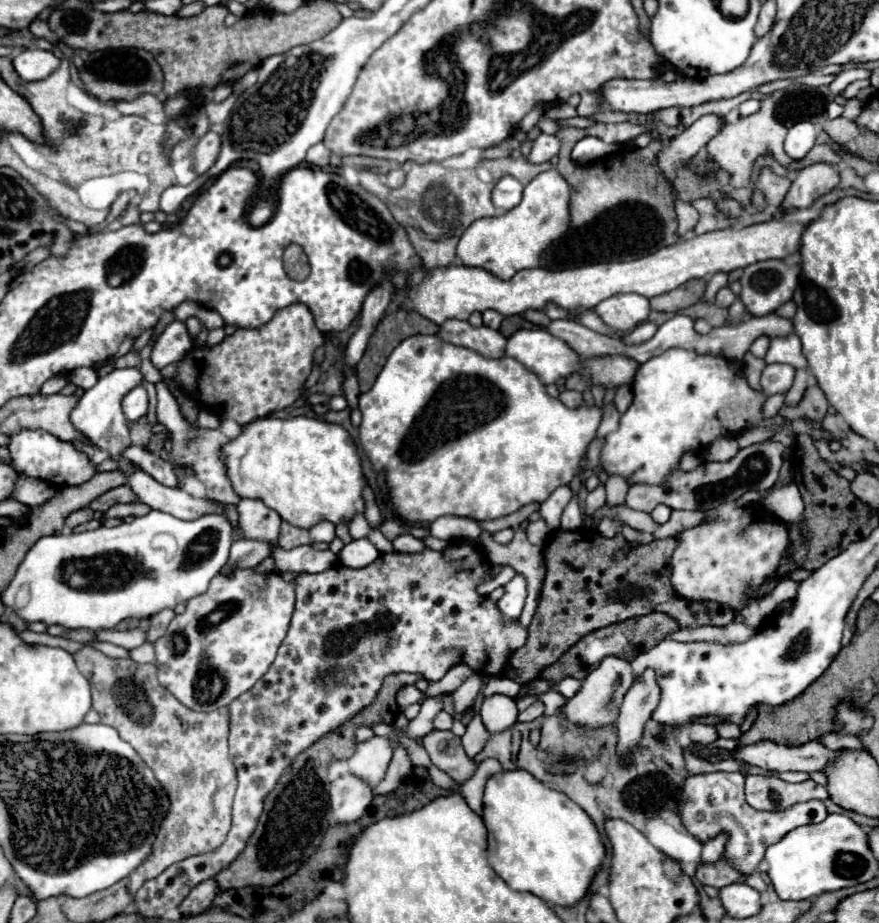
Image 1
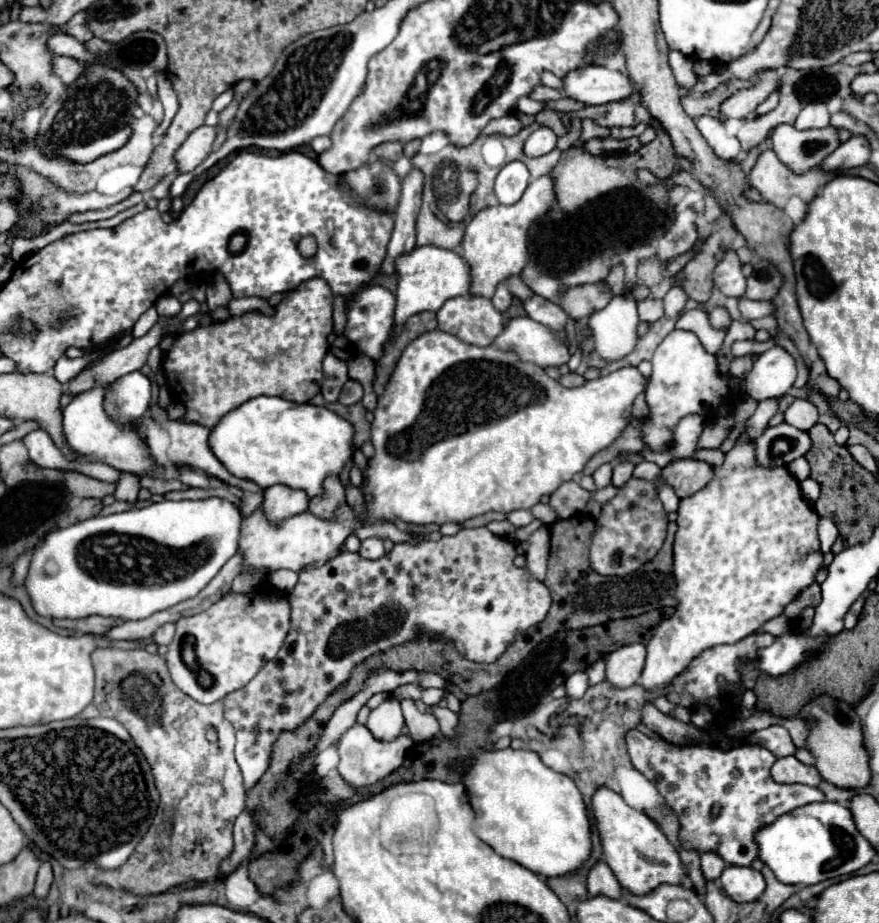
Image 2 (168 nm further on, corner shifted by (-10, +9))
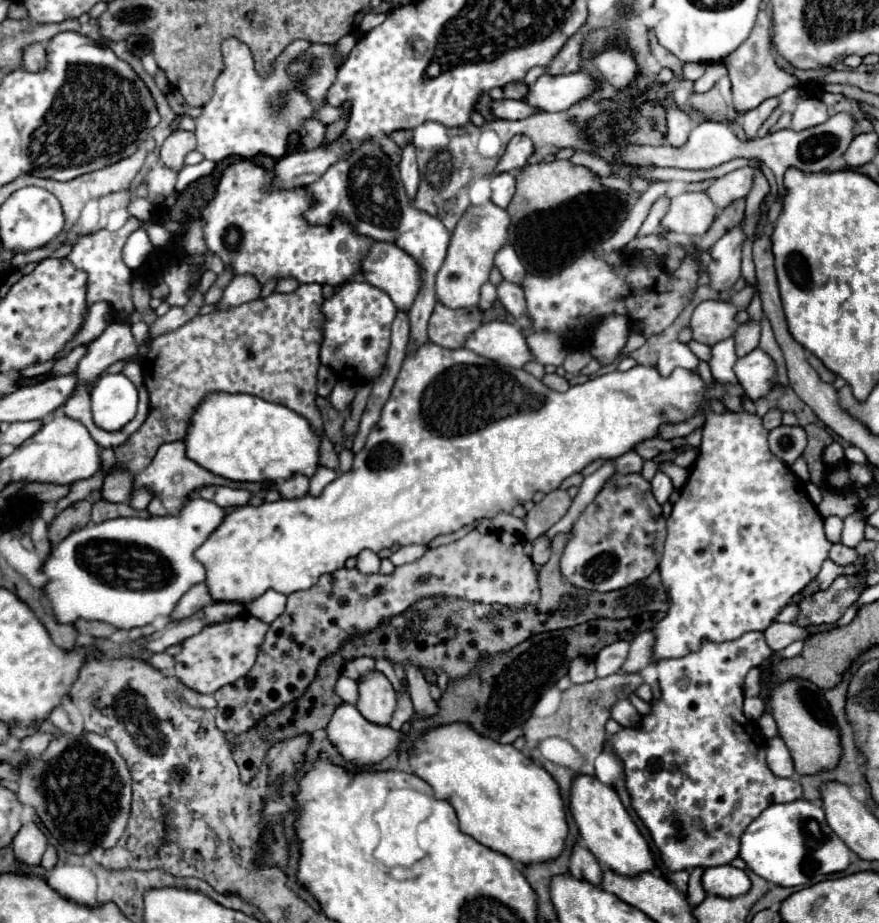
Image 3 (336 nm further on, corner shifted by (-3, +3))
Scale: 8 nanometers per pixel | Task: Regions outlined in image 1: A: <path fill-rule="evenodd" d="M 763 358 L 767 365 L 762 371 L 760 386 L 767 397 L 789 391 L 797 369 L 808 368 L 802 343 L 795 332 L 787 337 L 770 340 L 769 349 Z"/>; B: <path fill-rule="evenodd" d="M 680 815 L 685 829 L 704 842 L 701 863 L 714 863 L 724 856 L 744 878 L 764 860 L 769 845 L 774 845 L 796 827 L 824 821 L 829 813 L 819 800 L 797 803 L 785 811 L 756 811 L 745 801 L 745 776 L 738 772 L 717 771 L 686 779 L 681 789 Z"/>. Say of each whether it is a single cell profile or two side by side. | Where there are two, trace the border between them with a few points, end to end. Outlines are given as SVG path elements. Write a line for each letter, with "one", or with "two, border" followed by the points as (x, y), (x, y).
A: two, border (767, 365), (774, 362), (786, 363), (791, 364), (796, 369)
B: two, border (704, 842), (719, 832), (724, 832), (727, 835), (727, 840), (723, 855)

